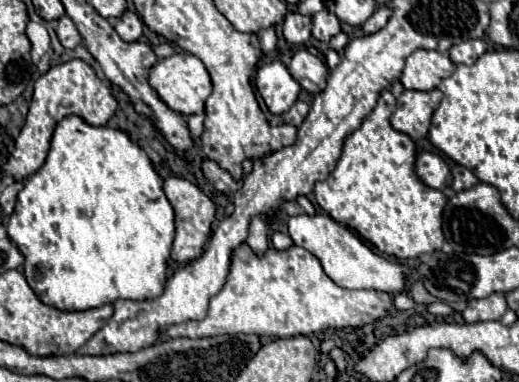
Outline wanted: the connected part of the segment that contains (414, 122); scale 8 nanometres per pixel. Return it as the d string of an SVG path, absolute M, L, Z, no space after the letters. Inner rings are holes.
M403 91L397 97L397 111L391 115L391 127L419 141L427 135L431 115L439 107L443 93L433 91Z

